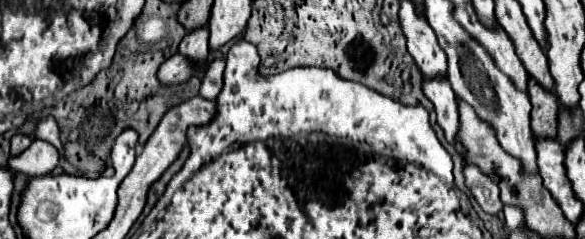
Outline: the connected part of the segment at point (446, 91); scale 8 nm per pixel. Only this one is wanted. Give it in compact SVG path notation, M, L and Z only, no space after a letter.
M447 77L445 79L431 79L431 81L423 79L423 93L435 105L437 123L445 131L447 141L455 143L459 113L457 113L457 97L455 97L453 89L449 87Z

